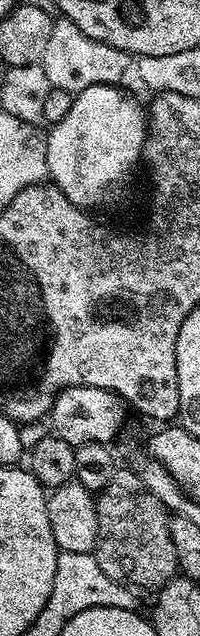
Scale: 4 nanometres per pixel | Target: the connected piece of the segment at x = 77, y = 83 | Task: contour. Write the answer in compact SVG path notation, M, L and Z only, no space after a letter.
M58 19L53 26L50 43L40 65L52 89L78 94L93 86L118 85L131 68L131 56L121 49L111 48L101 41L91 40L69 19Z

